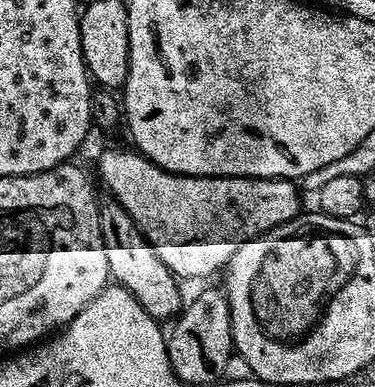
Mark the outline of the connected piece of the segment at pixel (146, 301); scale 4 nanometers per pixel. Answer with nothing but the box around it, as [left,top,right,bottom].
[98,196,186,319]

